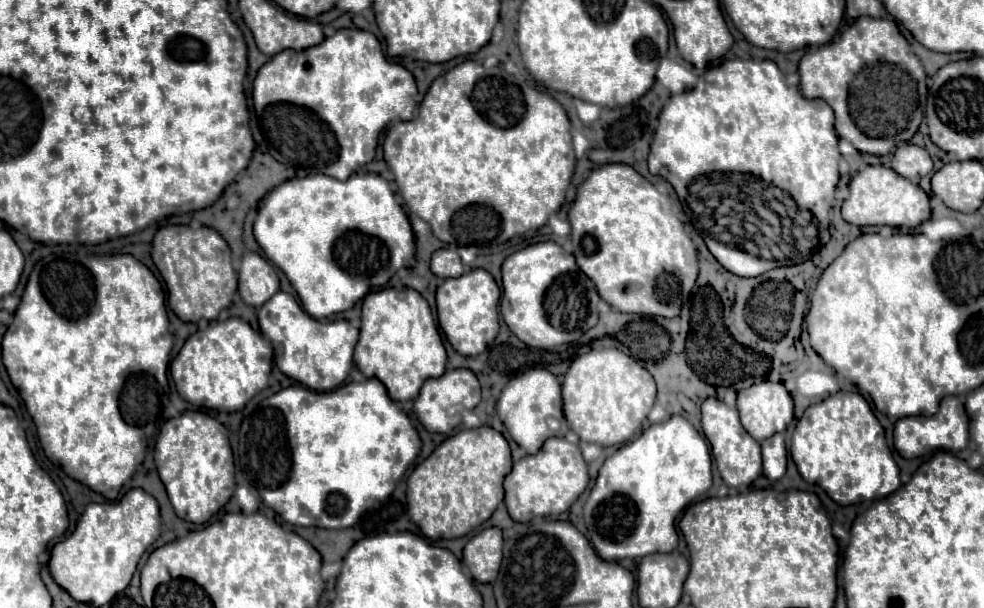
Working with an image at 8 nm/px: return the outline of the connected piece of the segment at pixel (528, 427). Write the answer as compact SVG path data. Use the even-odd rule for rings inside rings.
M540 366L530 368L530 372L524 372L522 376L516 376L506 384L502 390L498 404L496 404L498 416L508 428L512 440L522 446L528 454L538 452L538 448L544 444L550 436L562 436L566 432L566 420L562 414L562 396L560 396L560 382L554 374ZM548 418L554 418L560 422L560 430L552 430L548 426Z

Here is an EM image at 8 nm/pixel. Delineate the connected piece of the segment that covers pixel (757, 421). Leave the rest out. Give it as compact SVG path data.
M764 380L738 392L738 412L742 426L758 442L770 438L776 432L784 432L794 418L792 410L794 404L784 384Z

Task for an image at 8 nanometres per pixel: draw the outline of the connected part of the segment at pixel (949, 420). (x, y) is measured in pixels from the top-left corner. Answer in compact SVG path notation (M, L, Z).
M944 396L940 402L940 410L934 416L900 418L894 426L894 448L902 458L918 458L934 450L958 452L966 448L968 438L968 416L964 412L964 404L956 396Z

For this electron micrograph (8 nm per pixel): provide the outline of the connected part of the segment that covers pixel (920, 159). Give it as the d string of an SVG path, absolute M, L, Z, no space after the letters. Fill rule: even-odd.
M906 142L906 144L898 144L894 158L892 158L892 168L900 176L916 182L922 176L932 172L932 160L924 148Z

